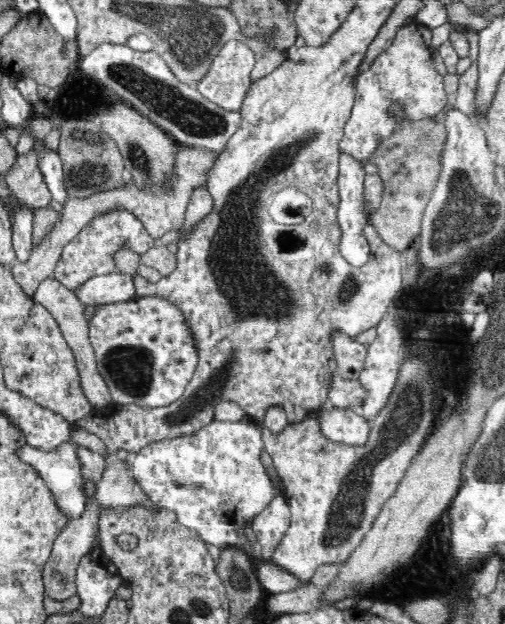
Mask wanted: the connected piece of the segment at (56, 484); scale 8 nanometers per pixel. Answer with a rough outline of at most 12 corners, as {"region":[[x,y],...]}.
{"region":[[28,444],[16,455],[44,477],[67,521],[83,510],[74,447],[54,452]]}

